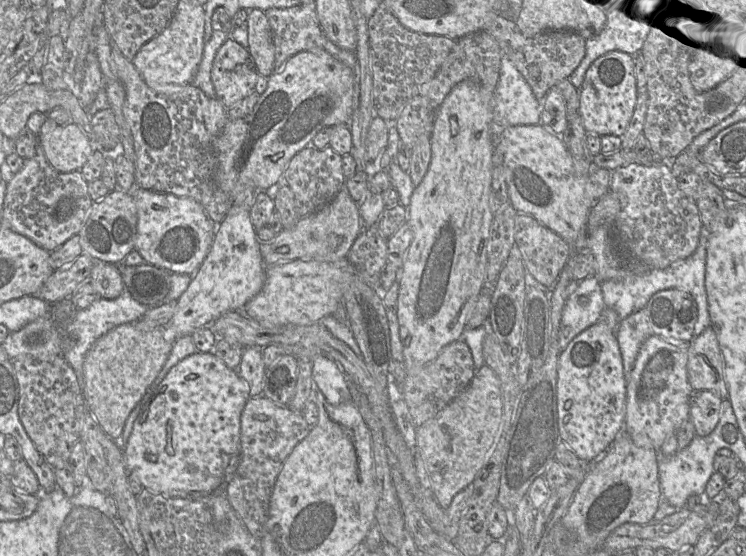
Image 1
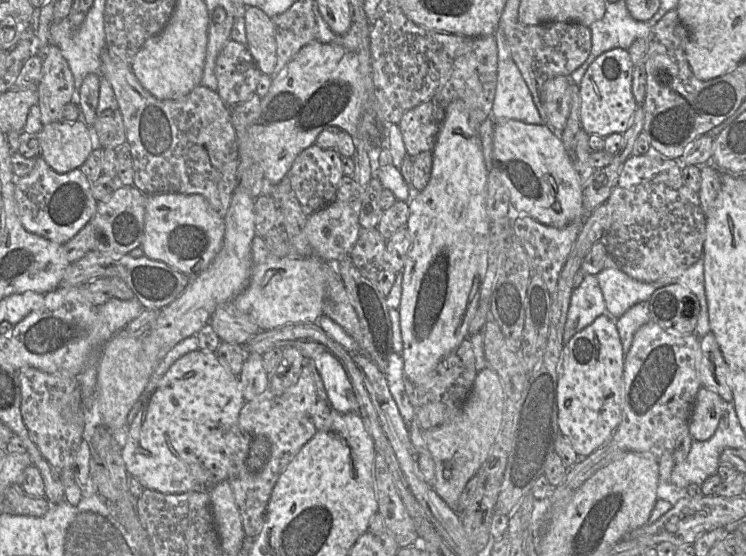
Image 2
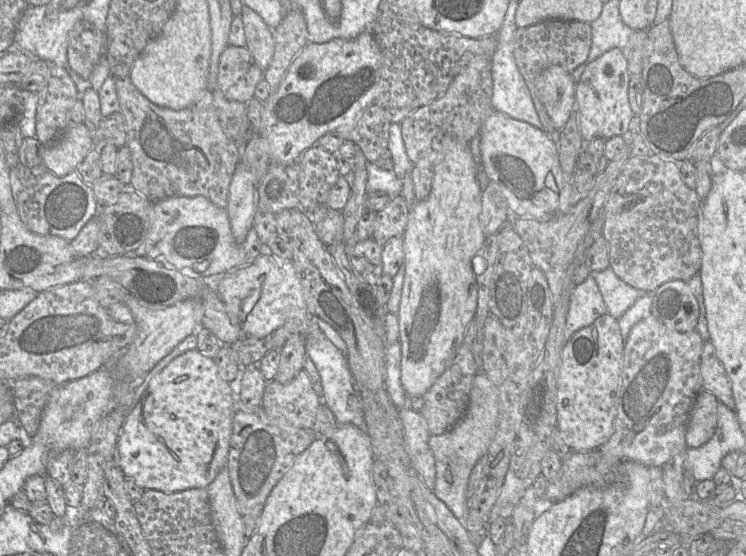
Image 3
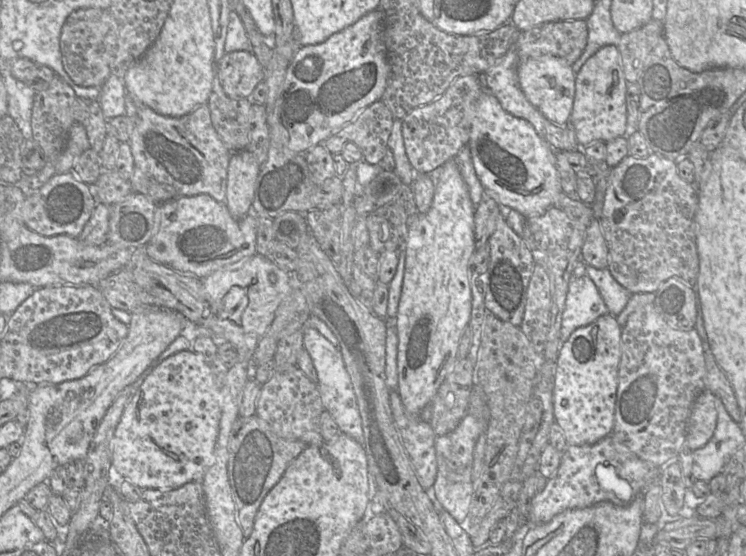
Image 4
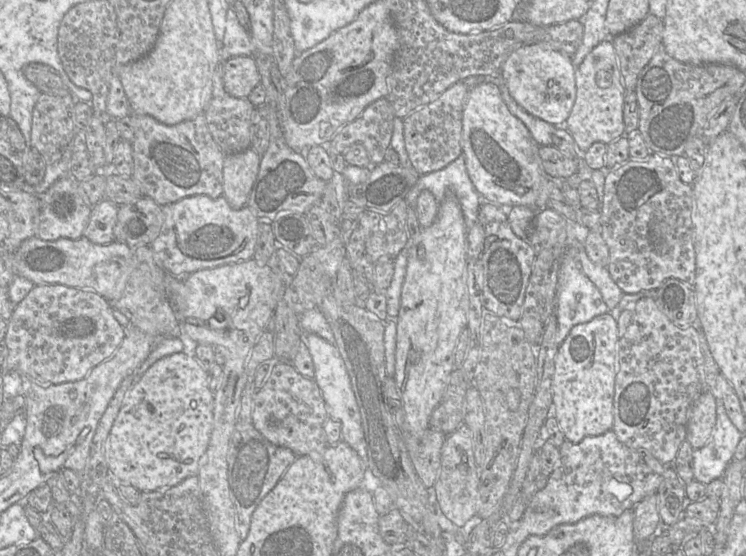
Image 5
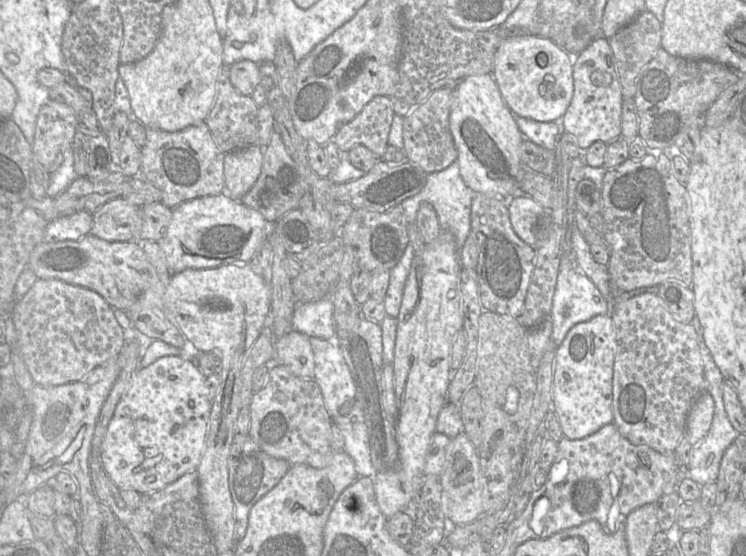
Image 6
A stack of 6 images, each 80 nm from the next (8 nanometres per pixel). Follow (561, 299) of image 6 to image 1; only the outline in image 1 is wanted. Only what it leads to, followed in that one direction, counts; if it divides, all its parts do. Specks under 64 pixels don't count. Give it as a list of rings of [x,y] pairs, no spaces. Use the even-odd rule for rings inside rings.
[[[596,276],[586,277],[579,282],[562,311],[559,328],[559,347],[563,351],[582,331],[597,323],[605,308],[601,282]]]

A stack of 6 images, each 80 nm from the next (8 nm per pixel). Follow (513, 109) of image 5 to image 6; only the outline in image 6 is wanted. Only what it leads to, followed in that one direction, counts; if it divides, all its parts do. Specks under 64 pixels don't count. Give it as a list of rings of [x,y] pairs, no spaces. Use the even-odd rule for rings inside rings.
[[[513,112],[512,116],[524,138],[547,150],[555,150],[562,133],[560,122],[539,122]]]

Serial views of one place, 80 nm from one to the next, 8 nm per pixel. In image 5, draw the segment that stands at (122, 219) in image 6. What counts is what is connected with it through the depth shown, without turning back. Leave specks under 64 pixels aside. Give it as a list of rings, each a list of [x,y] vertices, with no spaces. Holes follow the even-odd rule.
[[[103,199],[92,207],[88,225],[84,229],[83,237],[99,245],[110,244],[115,241],[114,227],[117,222],[118,205]]]

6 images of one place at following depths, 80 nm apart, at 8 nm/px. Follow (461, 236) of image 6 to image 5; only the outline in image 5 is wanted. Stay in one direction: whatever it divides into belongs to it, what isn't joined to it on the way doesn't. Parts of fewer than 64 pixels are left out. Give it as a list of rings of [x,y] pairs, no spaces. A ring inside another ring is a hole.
[[[463,153],[443,169],[420,175],[418,181],[405,197],[406,204],[411,208],[416,209],[418,196],[423,190],[429,190],[434,195],[438,204],[443,201],[448,192],[453,192],[460,203],[466,228],[470,229],[476,222],[478,222],[478,211],[480,205],[485,200],[483,200],[480,194],[476,191],[468,175]]]

